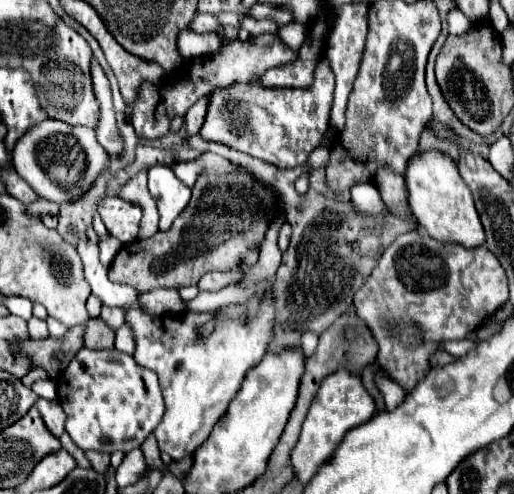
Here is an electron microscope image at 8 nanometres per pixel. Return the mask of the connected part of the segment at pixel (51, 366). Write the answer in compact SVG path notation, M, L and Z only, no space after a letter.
M75 325L61 339L31 339L27 341L27 345L23 345L23 349L27 349L31 357L35 357L35 367L43 367L51 377L57 377L59 373L63 373L63 369L67 369L69 361L83 347L83 333L85 325Z

